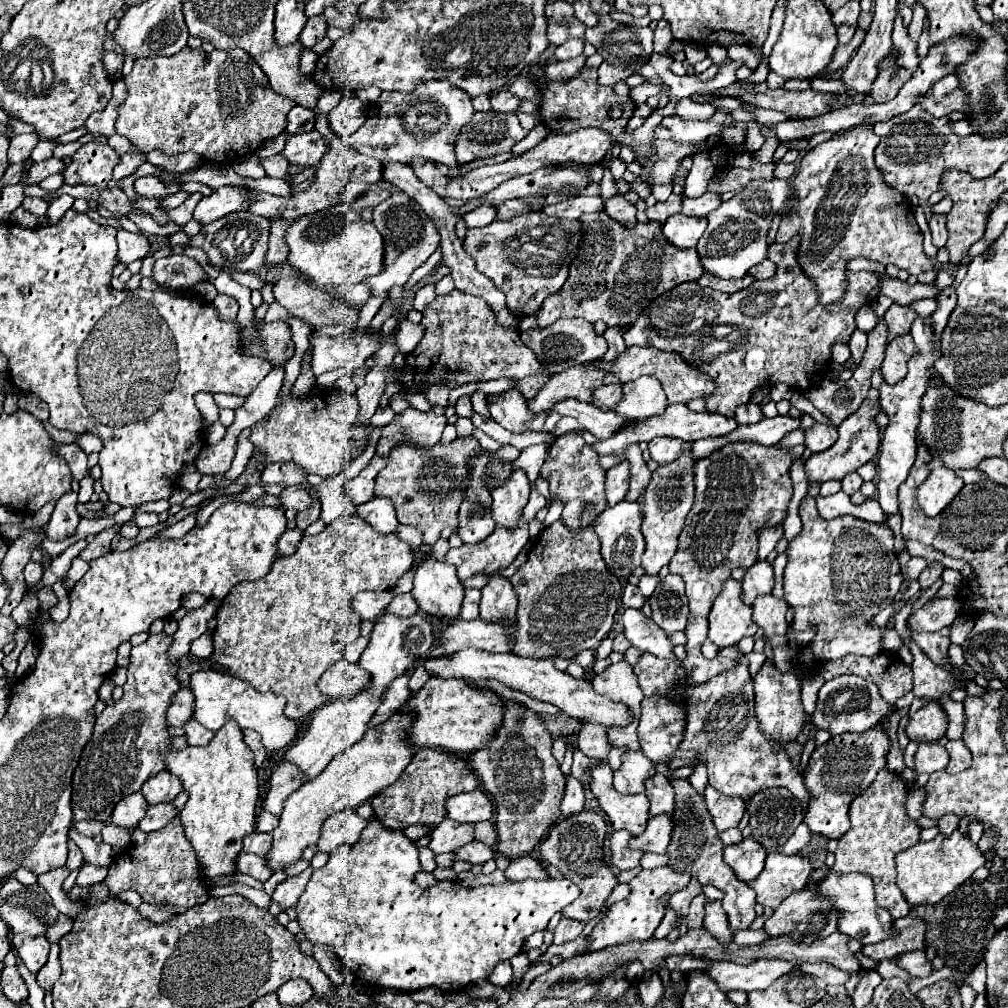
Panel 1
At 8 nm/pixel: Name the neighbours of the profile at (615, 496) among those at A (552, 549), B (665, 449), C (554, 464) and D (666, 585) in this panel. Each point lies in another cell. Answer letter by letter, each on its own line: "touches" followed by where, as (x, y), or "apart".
A: apart
B: apart
C: touches (603, 489)
D: apart

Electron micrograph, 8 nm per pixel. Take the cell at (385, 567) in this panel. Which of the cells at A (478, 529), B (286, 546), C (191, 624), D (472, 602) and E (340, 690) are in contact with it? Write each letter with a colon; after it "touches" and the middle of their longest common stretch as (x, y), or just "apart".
A: apart
B: touches (293, 552)
C: touches (217, 609)
D: apart
E: touches (322, 675)

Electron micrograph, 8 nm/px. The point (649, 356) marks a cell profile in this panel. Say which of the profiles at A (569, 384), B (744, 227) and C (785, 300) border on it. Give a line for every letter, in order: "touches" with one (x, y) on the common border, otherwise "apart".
A: touches (597, 368)
B: apart
C: touches (681, 359)

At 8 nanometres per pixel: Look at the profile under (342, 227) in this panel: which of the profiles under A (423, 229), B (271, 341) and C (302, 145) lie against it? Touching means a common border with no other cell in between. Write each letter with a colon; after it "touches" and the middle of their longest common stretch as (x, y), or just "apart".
A: touches (384, 250)
B: apart
C: apart

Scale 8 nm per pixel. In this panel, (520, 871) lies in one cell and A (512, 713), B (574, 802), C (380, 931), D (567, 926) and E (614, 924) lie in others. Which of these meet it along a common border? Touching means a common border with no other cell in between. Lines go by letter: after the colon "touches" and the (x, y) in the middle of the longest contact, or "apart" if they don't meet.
A: touches (521, 856)
B: apart
C: touches (528, 879)
D: apart
E: apart

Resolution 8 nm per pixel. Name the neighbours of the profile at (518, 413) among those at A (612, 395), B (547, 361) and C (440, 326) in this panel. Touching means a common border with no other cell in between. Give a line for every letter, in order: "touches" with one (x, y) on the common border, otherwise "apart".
A: apart
B: apart
C: touches (520, 392)

